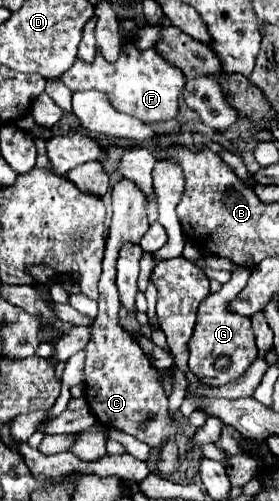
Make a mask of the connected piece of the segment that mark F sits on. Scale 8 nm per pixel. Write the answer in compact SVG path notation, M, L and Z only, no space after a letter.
M126 36L126 40L120 46L120 56L116 62L108 62L100 50L96 50L94 62L84 62L76 58L74 66L68 70L68 74L60 76L60 80L72 90L100 90L108 96L114 110L130 114L144 124L154 124L160 120L172 120L178 114L178 100L180 92L186 84L186 78L176 66L172 66L158 50L148 48L140 50L134 44L134 36Z

